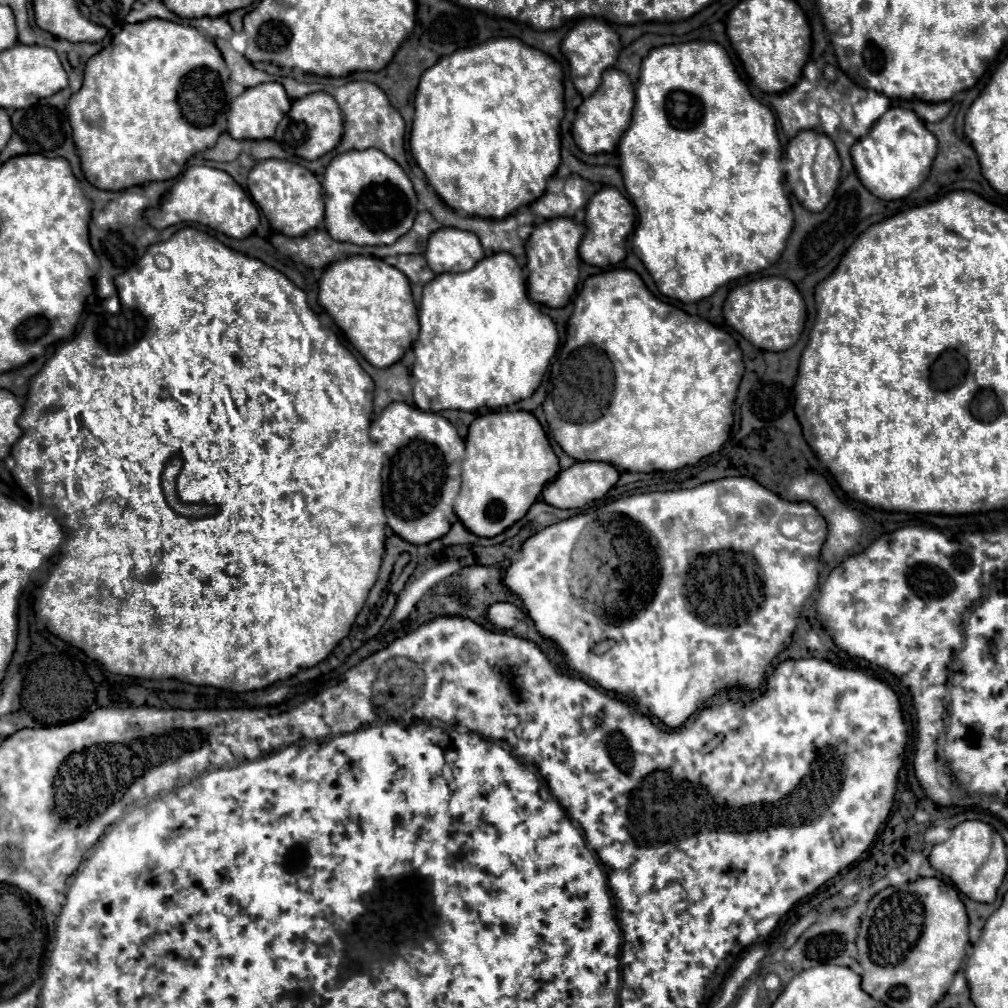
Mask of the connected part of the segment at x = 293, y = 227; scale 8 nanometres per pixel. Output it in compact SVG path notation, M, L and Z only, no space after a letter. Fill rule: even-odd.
M287 160L257 162L249 172L247 190L275 232L281 232L285 236L303 236L305 232L317 228L323 222L325 204L321 184L315 174L301 164Z

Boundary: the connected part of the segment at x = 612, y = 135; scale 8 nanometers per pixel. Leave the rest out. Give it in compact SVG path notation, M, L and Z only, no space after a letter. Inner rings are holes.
M617 68L605 70L601 78L601 86L583 100L583 104L577 108L577 116L573 122L573 140L585 154L601 154L601 152L615 152L617 142L621 134L629 128L631 112L635 104L635 92L629 76Z

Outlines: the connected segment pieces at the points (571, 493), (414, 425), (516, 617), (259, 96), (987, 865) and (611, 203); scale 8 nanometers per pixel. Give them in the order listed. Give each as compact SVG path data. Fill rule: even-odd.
M575 462L543 490L543 500L555 508L583 508L601 500L619 480L619 472L607 462Z
M391 402L371 424L371 438L387 450L391 462L389 486L385 492L385 516L389 528L411 544L429 544L445 536L457 516L453 512L453 500L461 486L461 462L465 454L465 442L459 438L455 426L433 412L423 412L405 402Z
M497 602L497 604L493 604L493 606L489 608L487 614L489 614L489 620L491 620L499 630L511 630L511 628L517 626L519 620L525 620L525 618L527 618L525 612L523 612L519 606L511 604L511 602Z
M279 82L247 88L231 104L231 110L229 110L229 116L227 116L229 134L233 138L237 138L237 140L265 140L265 138L273 138L275 128L281 122L281 118L289 112L289 106L291 106L291 100L289 100L285 88Z
M967 820L967 822L957 824L945 842L939 842L933 846L929 854L929 864L937 872L947 876L967 898L975 902L991 904L1007 872L1005 842L993 826L981 820Z
M607 186L599 190L587 204L587 216L585 216L587 232L579 246L579 256L583 258L583 262L599 268L619 264L625 258L625 240L633 232L635 220L637 216L633 204L617 188Z

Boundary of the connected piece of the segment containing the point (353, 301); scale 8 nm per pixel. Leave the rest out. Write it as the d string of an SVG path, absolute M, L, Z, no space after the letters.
M349 256L345 260L337 260L331 266L325 268L321 280L319 280L319 304L329 312L329 316L335 320L335 324L345 332L347 340L355 346L359 354L365 356L369 364L375 368L387 368L401 360L405 350L413 346L419 334L419 318L417 308L411 298L409 280L401 270L389 266L381 258L375 256Z

